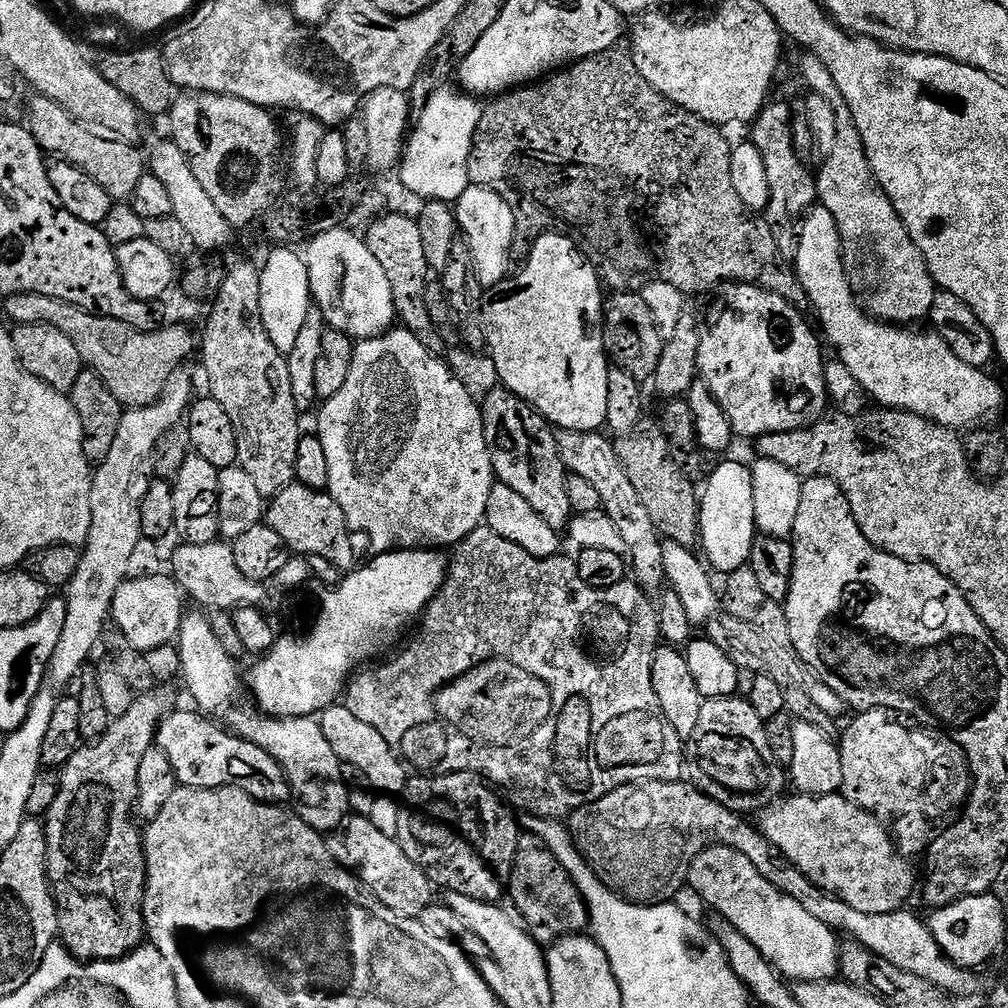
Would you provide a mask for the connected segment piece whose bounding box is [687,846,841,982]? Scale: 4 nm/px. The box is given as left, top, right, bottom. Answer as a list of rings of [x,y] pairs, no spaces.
[[[719,846],[707,848],[698,858],[694,858],[694,866],[688,875],[687,887],[693,888],[713,908],[711,910],[713,913],[724,917],[738,930],[742,930],[742,934],[746,934],[746,938],[750,938],[750,942],[754,942],[754,946],[758,946],[758,950],[762,950],[762,954],[776,967],[776,971],[789,981],[837,979],[838,973],[841,971],[841,945],[836,944],[837,933],[822,922],[818,922],[818,918],[811,916],[803,906],[798,906],[798,902],[794,902],[794,898],[782,894],[782,890],[778,890],[778,886],[766,882],[766,878],[762,878],[762,874],[758,874],[758,866],[754,866],[754,862],[750,862],[750,858],[746,858],[733,848]]]

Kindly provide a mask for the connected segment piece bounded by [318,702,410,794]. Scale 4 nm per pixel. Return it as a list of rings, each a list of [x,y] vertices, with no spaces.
[[[343,702],[331,704],[318,716],[322,734],[326,734],[326,742],[330,742],[334,754],[338,754],[341,765],[349,764],[359,770],[360,775],[377,793],[400,794],[407,788],[410,779],[409,769],[403,760],[388,745],[386,738],[374,730],[374,726],[362,722]]]

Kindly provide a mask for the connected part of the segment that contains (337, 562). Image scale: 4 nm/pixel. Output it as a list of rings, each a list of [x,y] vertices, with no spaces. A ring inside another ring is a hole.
[[[299,482],[287,484],[277,496],[271,497],[266,508],[266,523],[277,534],[282,534],[289,553],[303,557],[322,555],[341,570],[357,567],[356,548],[352,545],[354,536],[346,522],[346,514],[342,514],[342,506],[334,502],[327,490],[308,488]]]

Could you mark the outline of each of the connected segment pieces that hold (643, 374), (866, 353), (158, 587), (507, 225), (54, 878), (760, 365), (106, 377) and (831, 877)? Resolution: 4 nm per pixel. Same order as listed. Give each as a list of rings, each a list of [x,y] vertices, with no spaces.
[[[616,292],[613,297],[604,306],[605,349],[609,357],[635,380],[651,381],[658,370],[658,362],[662,362],[666,338],[660,333],[660,327],[654,322],[654,314],[650,314],[650,306],[646,306],[640,292]]]
[[[823,206],[813,208],[799,225],[799,232],[794,271],[808,295],[810,308],[816,311],[816,316],[820,319],[819,331],[827,343],[829,340],[840,351],[839,363],[844,364],[850,374],[854,374],[857,385],[863,391],[865,388],[880,403],[877,405],[888,410],[913,412],[953,430],[975,429],[983,425],[980,424],[983,420],[988,420],[1003,410],[1004,392],[1000,389],[999,382],[994,377],[987,376],[984,368],[975,368],[962,362],[962,358],[958,358],[958,354],[954,354],[954,350],[950,350],[950,346],[935,331],[915,332],[915,327],[889,324],[864,311],[844,269],[844,249],[840,246],[838,222],[834,222],[834,214],[830,214],[830,210]]]
[[[161,574],[150,578],[127,579],[114,594],[111,623],[141,654],[155,647],[173,643],[180,634],[180,621],[186,615],[182,589],[171,575]]]
[[[469,183],[468,189],[454,202],[454,211],[456,227],[474,258],[480,285],[487,290],[501,284],[510,272],[508,267],[512,264],[512,247],[516,244],[518,232],[516,215],[510,202],[486,186]]]
[[[156,686],[137,695],[126,714],[115,717],[102,735],[77,748],[59,769],[56,797],[42,823],[48,855],[48,883],[54,897],[54,924],[56,920],[60,927],[63,947],[78,960],[114,960],[145,939],[144,918],[140,913],[145,877],[144,842],[141,829],[136,829],[134,805],[139,794],[139,763],[148,748],[153,747],[161,720],[174,708],[170,689]]]
[[[736,284],[729,287],[728,290],[729,292],[724,296],[724,301],[720,304],[721,312],[717,314],[716,321],[709,328],[707,325],[700,333],[700,345],[698,346],[699,379],[704,380],[706,386],[710,386],[710,390],[718,398],[718,404],[722,406],[722,410],[726,410],[726,418],[730,418],[730,426],[737,437],[752,436],[751,438],[759,438],[775,432],[793,432],[794,430],[811,428],[813,424],[824,419],[829,411],[827,403],[830,402],[824,378],[826,359],[824,360],[823,354],[820,353],[821,337],[817,335],[814,328],[814,333],[812,333],[811,326],[804,321],[803,315],[805,313],[801,309],[794,307],[790,301],[782,298],[776,292],[769,292],[766,288],[758,288],[755,284]]]
[[[42,294],[9,296],[3,304],[4,312],[9,316],[7,319],[13,325],[42,323],[54,326],[54,330],[62,330],[62,334],[74,342],[85,365],[106,382],[110,394],[114,394],[125,409],[154,403],[166,382],[170,382],[170,374],[177,372],[183,365],[180,363],[192,352],[192,332],[180,324],[169,323],[152,332],[143,332],[134,330],[134,326],[126,326],[126,322],[95,316],[84,311],[83,307],[67,304],[58,298],[46,298]]]
[[[792,794],[792,797],[790,796],[759,813],[758,827],[764,837],[791,864],[798,866],[798,870],[802,870],[802,874],[810,878],[810,882],[822,886],[828,892],[833,892],[838,898],[854,906],[854,910],[862,910],[862,914],[890,914],[901,911],[907,905],[904,903],[911,898],[912,891],[916,888],[916,872],[912,869],[911,862],[907,860],[909,857],[900,856],[901,849],[898,844],[896,849],[896,844],[892,841],[893,833],[891,831],[888,833],[872,817],[875,815],[869,809],[859,808],[842,794],[835,796]]]

